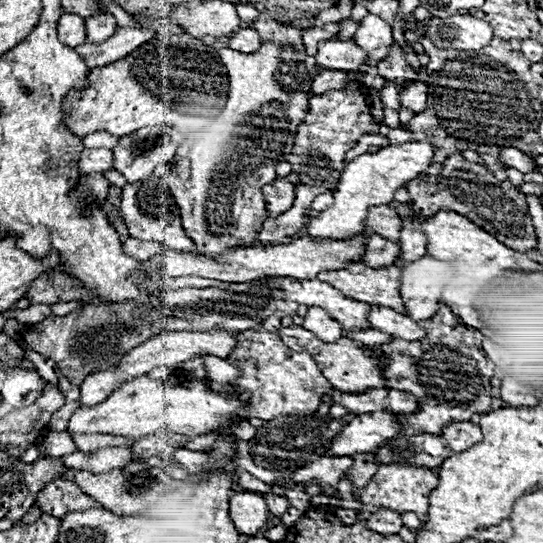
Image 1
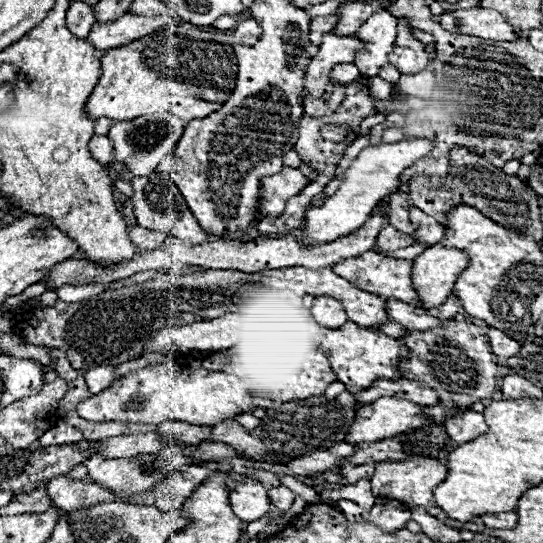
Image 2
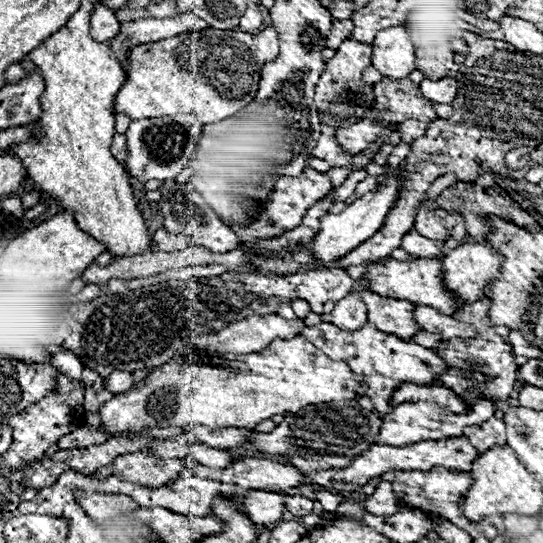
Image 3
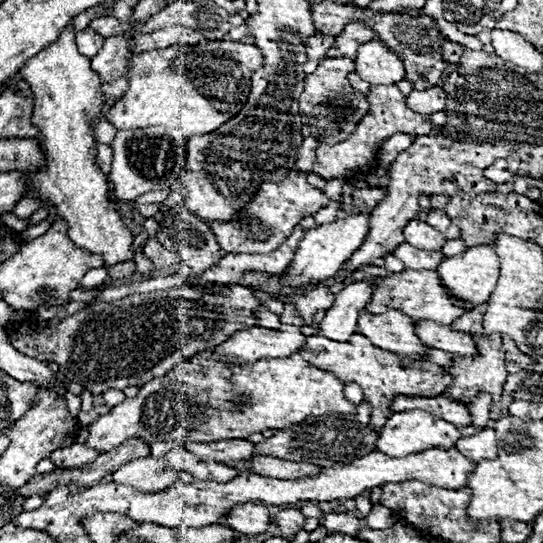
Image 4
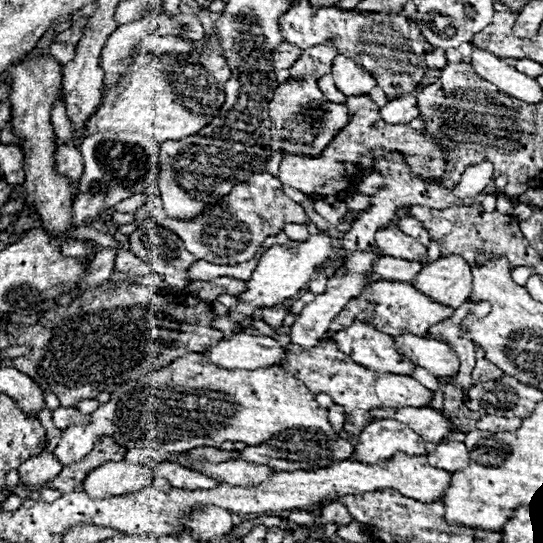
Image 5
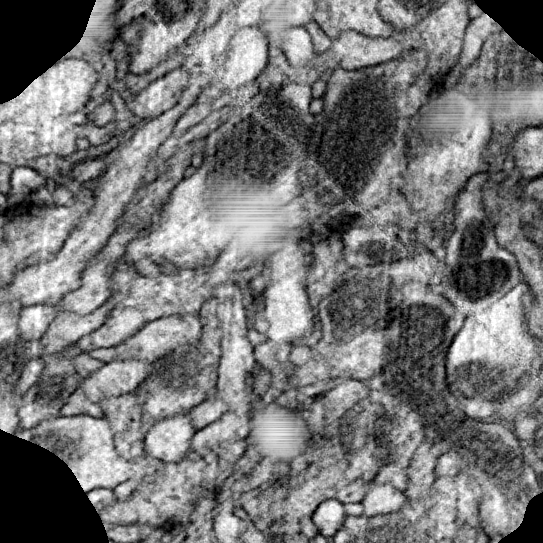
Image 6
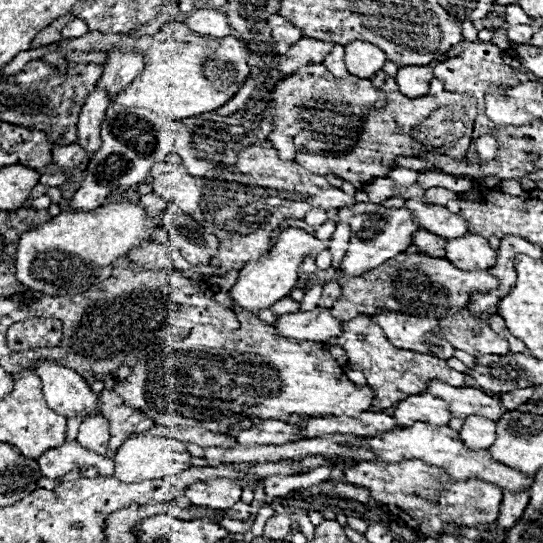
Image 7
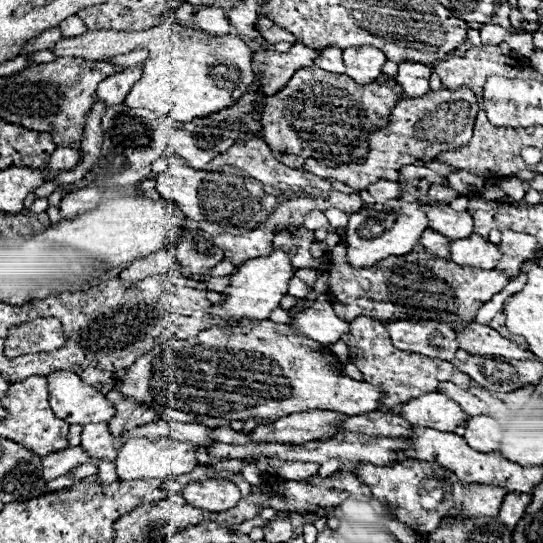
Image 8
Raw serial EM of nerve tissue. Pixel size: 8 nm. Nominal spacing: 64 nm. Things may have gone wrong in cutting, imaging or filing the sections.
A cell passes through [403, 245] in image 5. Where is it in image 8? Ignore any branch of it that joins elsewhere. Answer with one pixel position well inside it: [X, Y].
[452, 225]

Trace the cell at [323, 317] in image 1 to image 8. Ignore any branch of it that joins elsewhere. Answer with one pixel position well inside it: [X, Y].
[382, 231]

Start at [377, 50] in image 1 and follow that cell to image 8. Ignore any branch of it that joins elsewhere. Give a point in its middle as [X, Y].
[363, 64]

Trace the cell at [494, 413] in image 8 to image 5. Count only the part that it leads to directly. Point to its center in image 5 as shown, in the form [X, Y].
[433, 425]

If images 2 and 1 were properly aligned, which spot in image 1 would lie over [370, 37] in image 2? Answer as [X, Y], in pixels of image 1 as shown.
[363, 47]

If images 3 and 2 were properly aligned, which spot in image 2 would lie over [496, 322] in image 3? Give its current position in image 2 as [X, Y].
[476, 316]

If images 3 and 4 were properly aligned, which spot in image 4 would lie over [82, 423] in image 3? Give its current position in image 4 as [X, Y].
[73, 437]

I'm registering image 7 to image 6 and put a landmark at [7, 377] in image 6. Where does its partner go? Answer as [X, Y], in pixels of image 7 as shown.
[534, 412]

